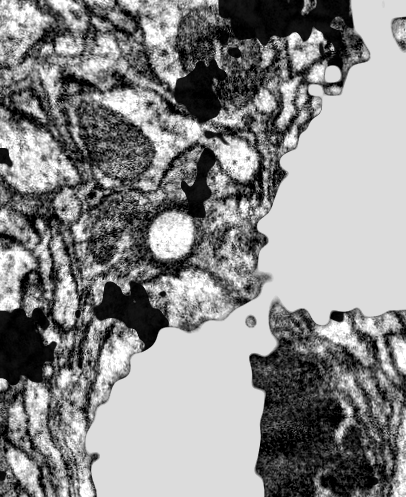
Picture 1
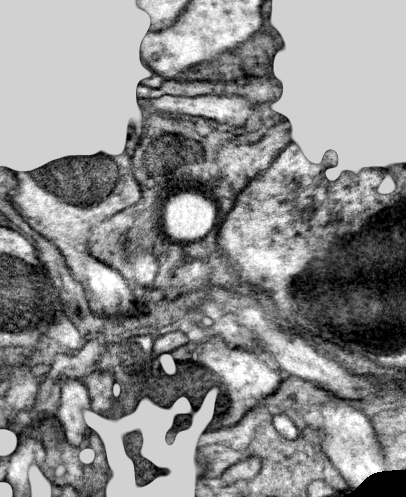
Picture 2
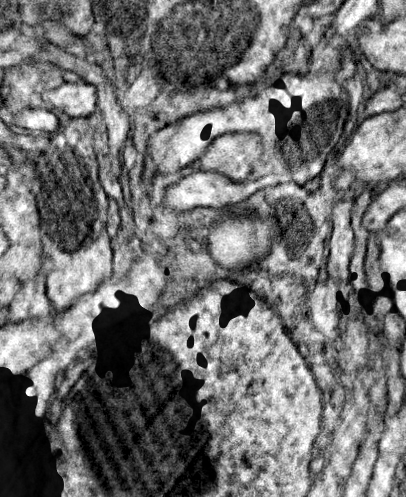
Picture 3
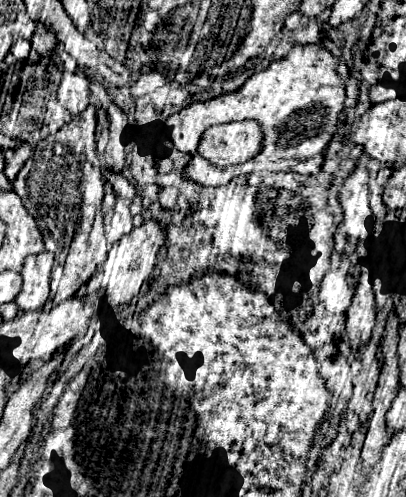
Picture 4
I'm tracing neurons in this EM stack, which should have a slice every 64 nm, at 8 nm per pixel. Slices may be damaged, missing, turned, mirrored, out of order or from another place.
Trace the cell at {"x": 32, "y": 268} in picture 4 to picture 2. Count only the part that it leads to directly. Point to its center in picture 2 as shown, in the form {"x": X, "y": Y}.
{"x": 304, "y": 398}

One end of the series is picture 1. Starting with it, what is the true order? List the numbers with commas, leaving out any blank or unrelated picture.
1, 2, 3, 4

